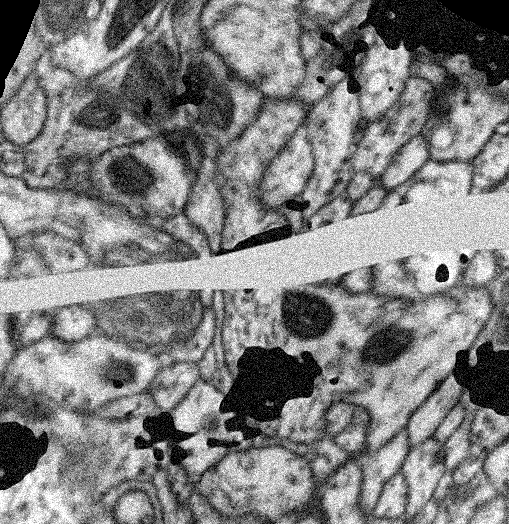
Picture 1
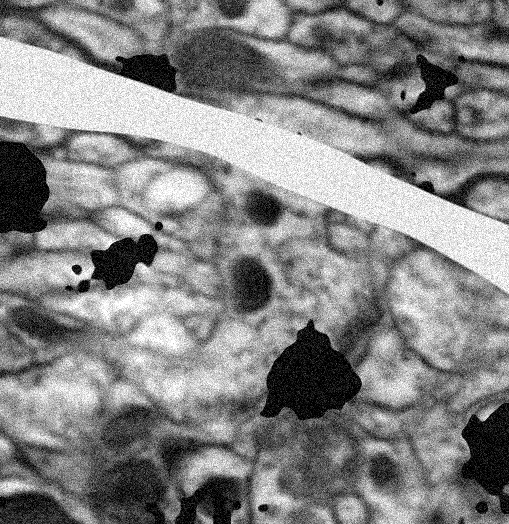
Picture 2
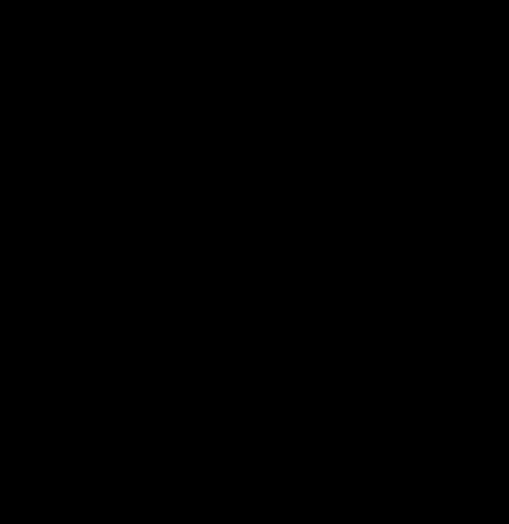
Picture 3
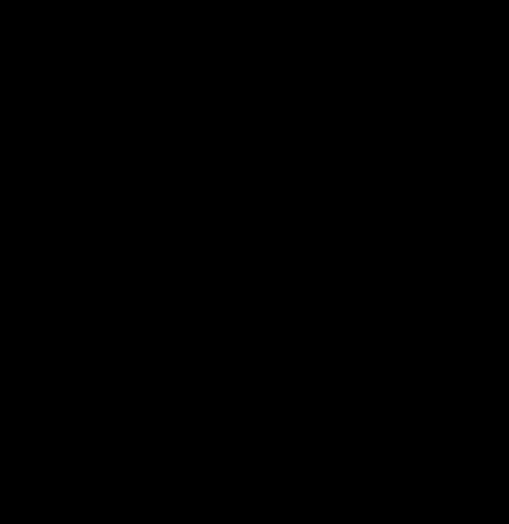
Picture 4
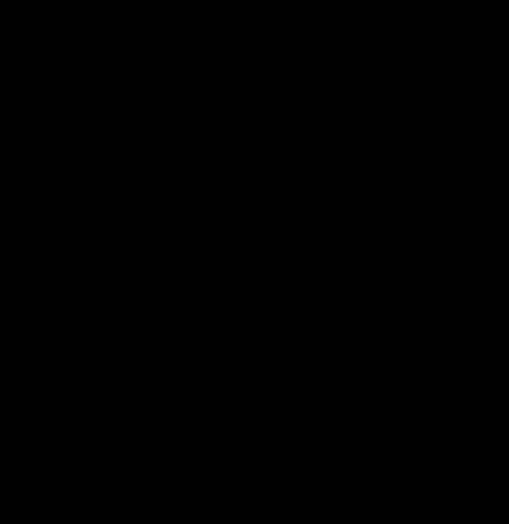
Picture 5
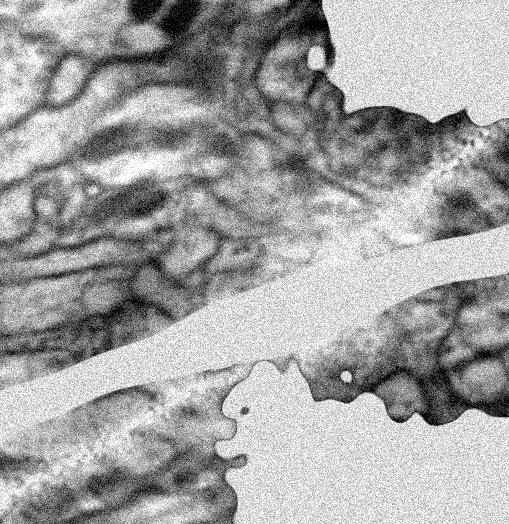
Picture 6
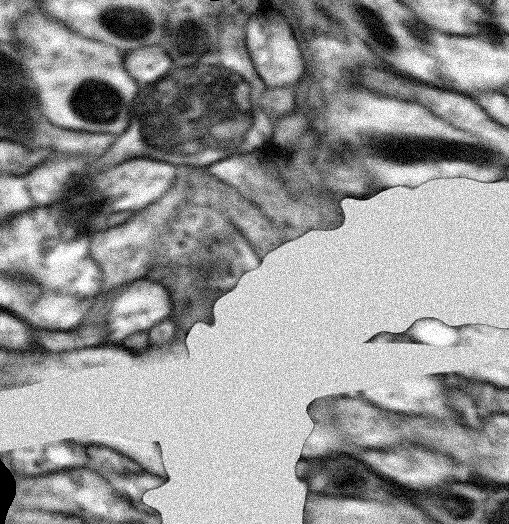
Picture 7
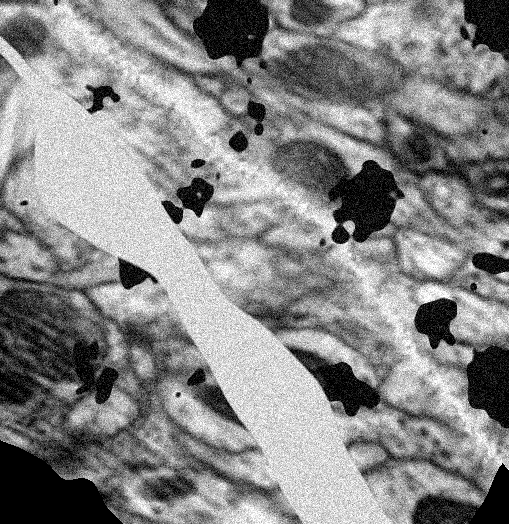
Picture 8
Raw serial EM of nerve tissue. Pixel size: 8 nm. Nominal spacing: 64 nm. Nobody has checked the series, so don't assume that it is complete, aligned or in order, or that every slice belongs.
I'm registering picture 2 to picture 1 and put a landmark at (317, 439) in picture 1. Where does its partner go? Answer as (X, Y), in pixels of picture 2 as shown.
(368, 255)

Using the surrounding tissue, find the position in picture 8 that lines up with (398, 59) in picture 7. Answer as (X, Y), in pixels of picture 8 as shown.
(204, 480)

